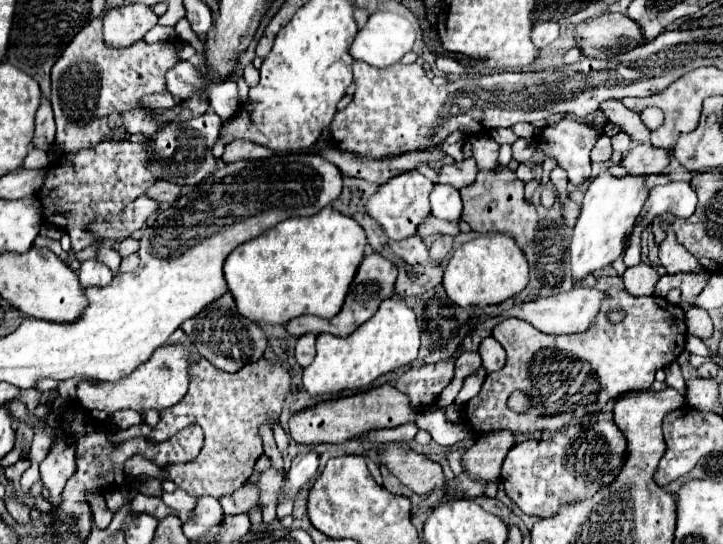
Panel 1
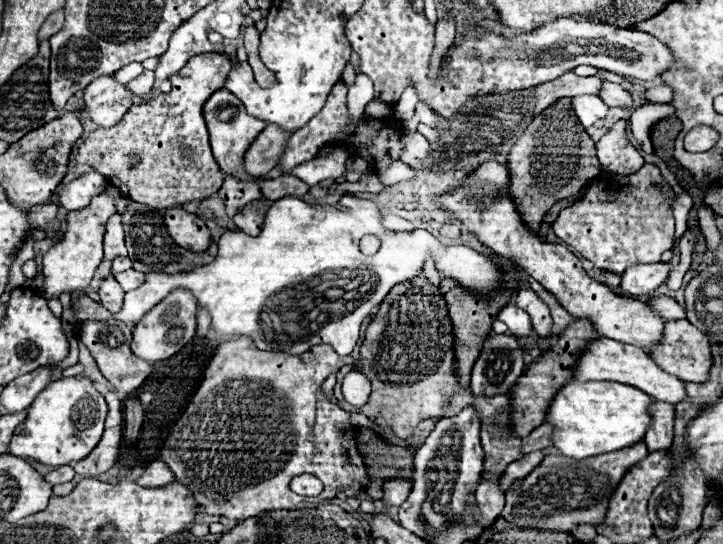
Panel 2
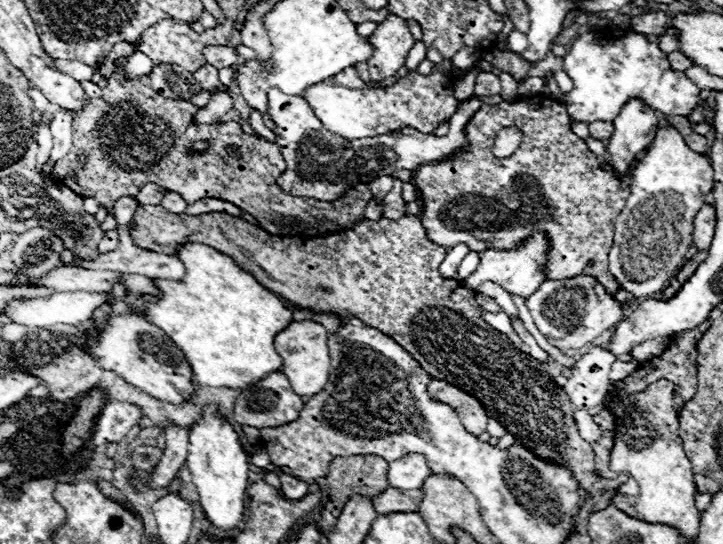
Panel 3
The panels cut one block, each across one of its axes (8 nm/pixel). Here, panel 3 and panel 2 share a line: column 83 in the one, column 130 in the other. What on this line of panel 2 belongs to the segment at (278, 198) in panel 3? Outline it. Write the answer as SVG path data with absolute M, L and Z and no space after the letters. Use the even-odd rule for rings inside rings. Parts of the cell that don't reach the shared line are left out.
M210 52L192 56L192 60L172 76L172 90L168 94L134 104L116 126L98 128L82 142L76 154L76 174L82 176L90 170L98 170L110 184L118 186L124 196L158 210L198 202L216 194L224 182L224 174L212 158L202 108L216 90L224 88L232 66L234 62L224 54ZM184 148L192 148L194 154L184 158Z

